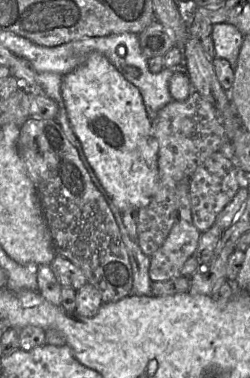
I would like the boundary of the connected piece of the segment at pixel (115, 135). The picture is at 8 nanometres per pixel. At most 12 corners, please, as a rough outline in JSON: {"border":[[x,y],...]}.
{"border":[[92,52],[62,76],[84,154],[121,213],[157,188],[139,89]]}

